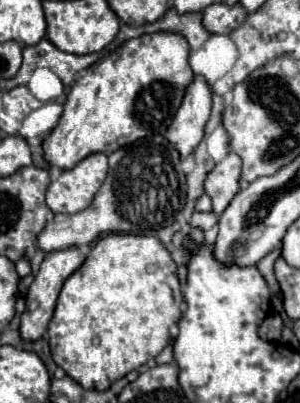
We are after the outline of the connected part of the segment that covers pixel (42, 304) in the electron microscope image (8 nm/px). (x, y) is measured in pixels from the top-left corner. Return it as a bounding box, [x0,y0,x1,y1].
[19,247,85,341]

